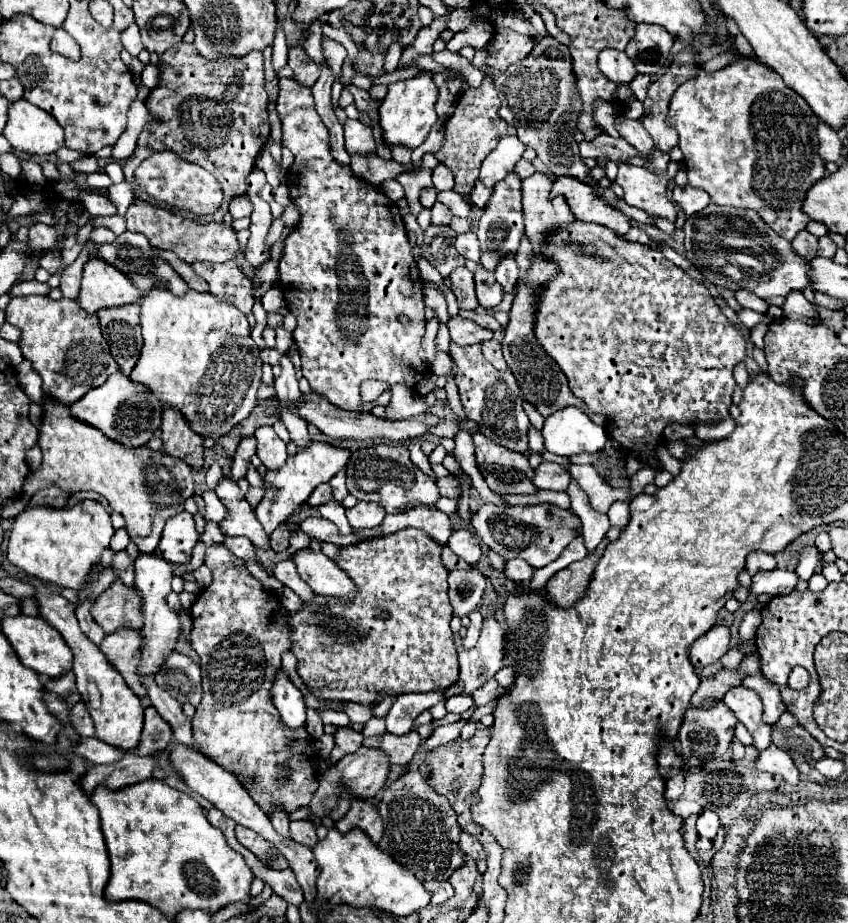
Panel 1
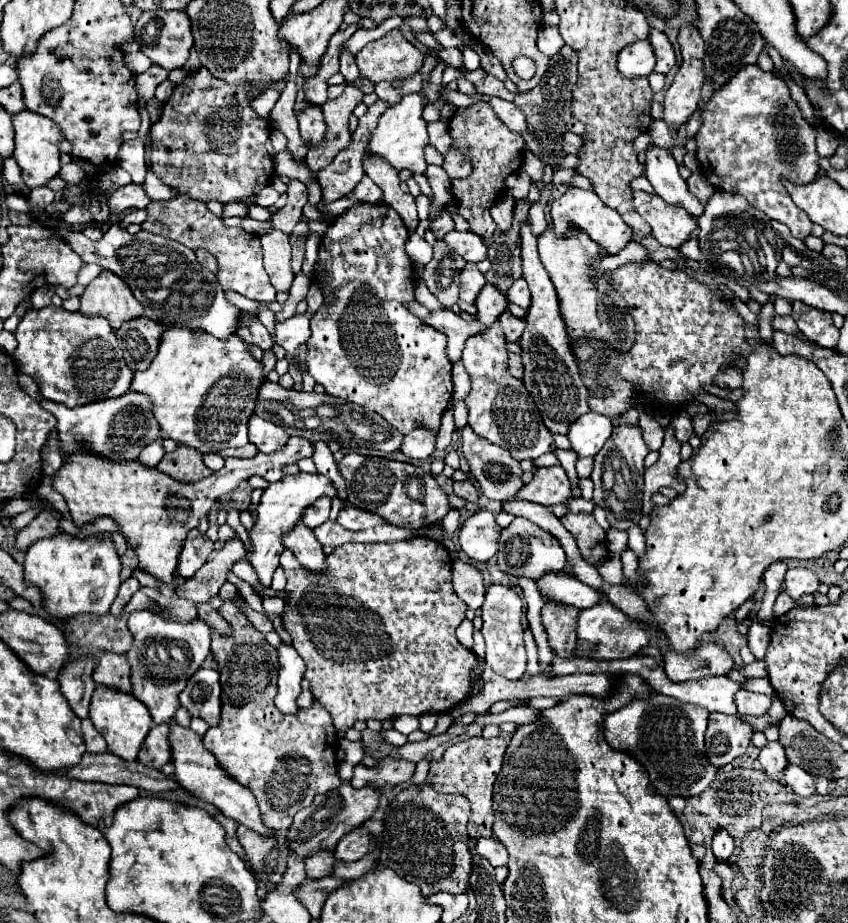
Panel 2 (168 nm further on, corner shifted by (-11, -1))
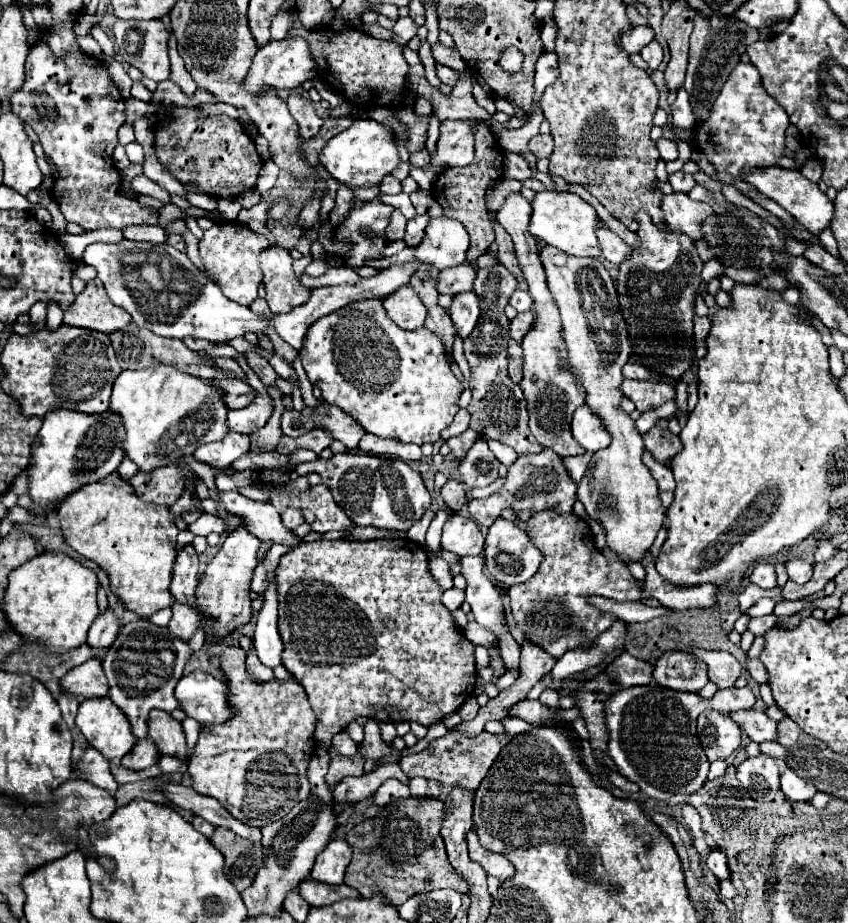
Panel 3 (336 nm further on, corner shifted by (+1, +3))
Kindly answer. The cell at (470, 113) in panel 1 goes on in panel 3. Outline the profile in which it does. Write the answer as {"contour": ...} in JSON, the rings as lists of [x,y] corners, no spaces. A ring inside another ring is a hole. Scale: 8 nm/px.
{"contour":[[[480,125],[476,131],[476,157],[474,157],[474,161],[468,167],[444,169],[432,187],[432,195],[442,205],[444,215],[450,219],[458,219],[470,235],[470,249],[466,253],[466,261],[470,265],[476,265],[478,257],[488,253],[488,249],[494,241],[494,229],[492,229],[492,223],[488,219],[488,211],[484,205],[484,193],[492,183],[502,179],[502,171],[504,171],[502,161],[504,161],[504,153],[496,145],[494,135],[490,133],[490,129]]]}

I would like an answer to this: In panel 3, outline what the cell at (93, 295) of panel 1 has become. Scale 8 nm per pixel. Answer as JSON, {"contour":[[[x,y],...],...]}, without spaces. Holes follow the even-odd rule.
{"contour":[[[94,279],[88,283],[86,291],[80,293],[72,309],[64,311],[64,325],[92,329],[100,333],[114,333],[130,323],[128,311],[112,305],[106,295],[104,285]]]}

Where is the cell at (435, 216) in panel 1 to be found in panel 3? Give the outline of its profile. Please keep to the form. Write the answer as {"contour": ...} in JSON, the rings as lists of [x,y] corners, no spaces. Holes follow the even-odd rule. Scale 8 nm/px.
{"contour":[[[416,215],[414,219],[408,221],[408,229],[406,229],[406,237],[404,237],[408,247],[416,247],[422,241],[426,225],[428,225],[428,215]]]}

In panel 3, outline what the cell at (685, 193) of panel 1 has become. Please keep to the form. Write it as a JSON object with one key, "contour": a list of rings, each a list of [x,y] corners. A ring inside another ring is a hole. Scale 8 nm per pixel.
{"contour":[[[678,171],[678,173],[672,173],[672,175],[670,175],[670,185],[672,185],[672,189],[674,189],[674,191],[688,193],[688,191],[696,185],[696,181],[694,181],[694,177],[692,177],[690,173]]]}

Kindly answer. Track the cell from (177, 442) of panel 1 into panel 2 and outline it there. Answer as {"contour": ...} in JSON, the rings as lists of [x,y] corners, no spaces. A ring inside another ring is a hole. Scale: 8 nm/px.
{"contour":[[[176,445],[176,449],[172,453],[166,453],[156,467],[178,481],[200,481],[214,473],[210,467],[204,465],[202,457],[204,455],[196,449],[188,449],[186,445]]]}

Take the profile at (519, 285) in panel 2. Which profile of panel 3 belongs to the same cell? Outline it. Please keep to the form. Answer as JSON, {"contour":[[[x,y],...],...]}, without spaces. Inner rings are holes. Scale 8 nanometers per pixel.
{"contour":[[[516,289],[510,297],[510,305],[516,307],[518,311],[528,311],[528,309],[532,309],[532,297],[526,291]]]}

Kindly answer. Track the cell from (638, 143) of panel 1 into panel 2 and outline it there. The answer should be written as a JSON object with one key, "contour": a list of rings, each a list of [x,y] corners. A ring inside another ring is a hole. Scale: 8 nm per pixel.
{"contour":[[[648,145],[646,149],[646,177],[652,183],[654,191],[668,203],[684,207],[690,215],[698,217],[704,211],[704,205],[692,197],[686,187],[686,181],[678,173],[678,163],[674,161],[668,149],[658,145]]]}

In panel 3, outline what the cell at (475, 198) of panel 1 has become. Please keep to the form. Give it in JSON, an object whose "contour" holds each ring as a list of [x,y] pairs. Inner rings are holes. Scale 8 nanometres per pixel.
{"contour":[[[494,223],[494,231],[496,231],[496,245],[498,245],[498,261],[518,279],[518,289],[528,291],[528,283],[524,281],[524,275],[520,273],[520,267],[518,267],[518,261],[516,261],[512,239],[508,237],[506,229],[500,223]]]}

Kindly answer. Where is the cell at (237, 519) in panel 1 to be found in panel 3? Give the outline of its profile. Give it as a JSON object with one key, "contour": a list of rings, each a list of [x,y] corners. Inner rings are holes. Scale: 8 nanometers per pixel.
{"contour":[[[178,601],[172,605],[172,619],[168,623],[168,629],[176,637],[184,637],[184,641],[190,641],[194,637],[194,631],[200,625],[200,613],[194,607],[180,605]]]}

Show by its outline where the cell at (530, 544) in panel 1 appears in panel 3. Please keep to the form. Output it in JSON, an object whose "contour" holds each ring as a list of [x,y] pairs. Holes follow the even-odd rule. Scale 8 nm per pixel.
{"contour":[[[498,519],[488,529],[486,543],[484,543],[484,559],[486,559],[486,567],[488,567],[490,575],[496,581],[500,581],[504,585],[516,585],[516,583],[528,581],[536,573],[536,569],[542,561],[542,553],[532,545],[528,535],[518,525],[514,525],[512,521],[506,521],[506,519]]]}

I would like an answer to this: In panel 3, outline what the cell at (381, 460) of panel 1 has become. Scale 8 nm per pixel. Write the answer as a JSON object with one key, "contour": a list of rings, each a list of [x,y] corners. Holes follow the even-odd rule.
{"contour":[[[346,453],[334,455],[328,461],[316,459],[312,463],[302,463],[302,467],[296,469],[298,475],[308,475],[312,471],[322,477],[322,483],[330,489],[334,501],[358,527],[408,531],[430,507],[430,493],[422,475],[402,459]]]}

